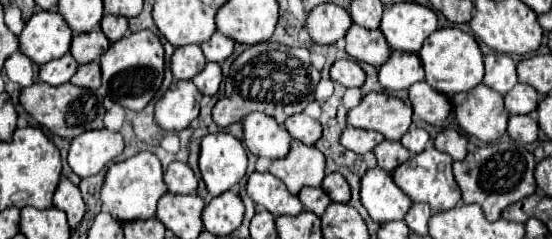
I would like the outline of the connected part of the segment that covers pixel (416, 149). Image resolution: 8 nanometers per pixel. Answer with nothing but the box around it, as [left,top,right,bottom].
[401,128,429,154]

